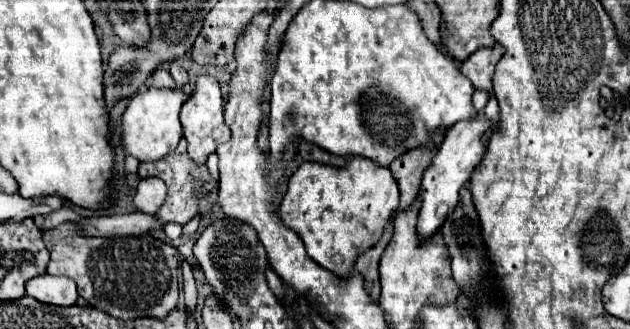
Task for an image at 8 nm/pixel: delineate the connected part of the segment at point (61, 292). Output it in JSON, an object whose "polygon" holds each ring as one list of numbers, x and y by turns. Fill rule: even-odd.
{"polygon":[[48,273,28,281,26,295,34,297,42,303,50,303,50,305,58,305,58,307,74,305,76,299,78,299,76,283,72,279,54,277,54,275,48,275]]}

